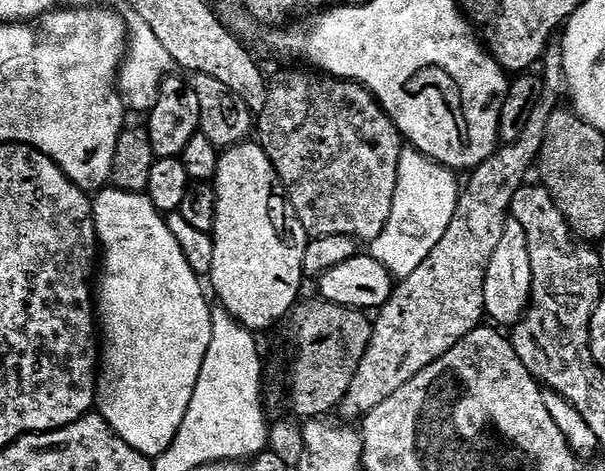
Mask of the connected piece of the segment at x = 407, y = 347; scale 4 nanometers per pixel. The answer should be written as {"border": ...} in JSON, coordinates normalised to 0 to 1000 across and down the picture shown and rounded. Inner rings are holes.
{"border":[[[909,104],[898,123],[899,136],[898,204],[891,204],[891,223],[878,246],[878,263],[864,276],[864,289],[858,289],[855,301],[830,308],[821,325],[774,372],[775,389],[770,395],[767,389],[760,406],[745,484],[732,493],[732,510],[719,518],[719,535],[712,535],[676,590],[661,592],[640,645],[621,660],[617,720],[560,864],[565,890],[595,890],[626,866],[640,841],[653,841],[666,815],[693,798],[699,781],[726,764],[740,743],[752,739],[759,722],[797,690],[803,673],[802,588],[812,544],[818,544],[818,527],[825,527],[825,510],[831,510],[851,408],[869,393],[874,359],[879,352],[883,359],[893,338],[904,255],[922,231],[926,217],[921,214],[937,191],[927,104]]]}

